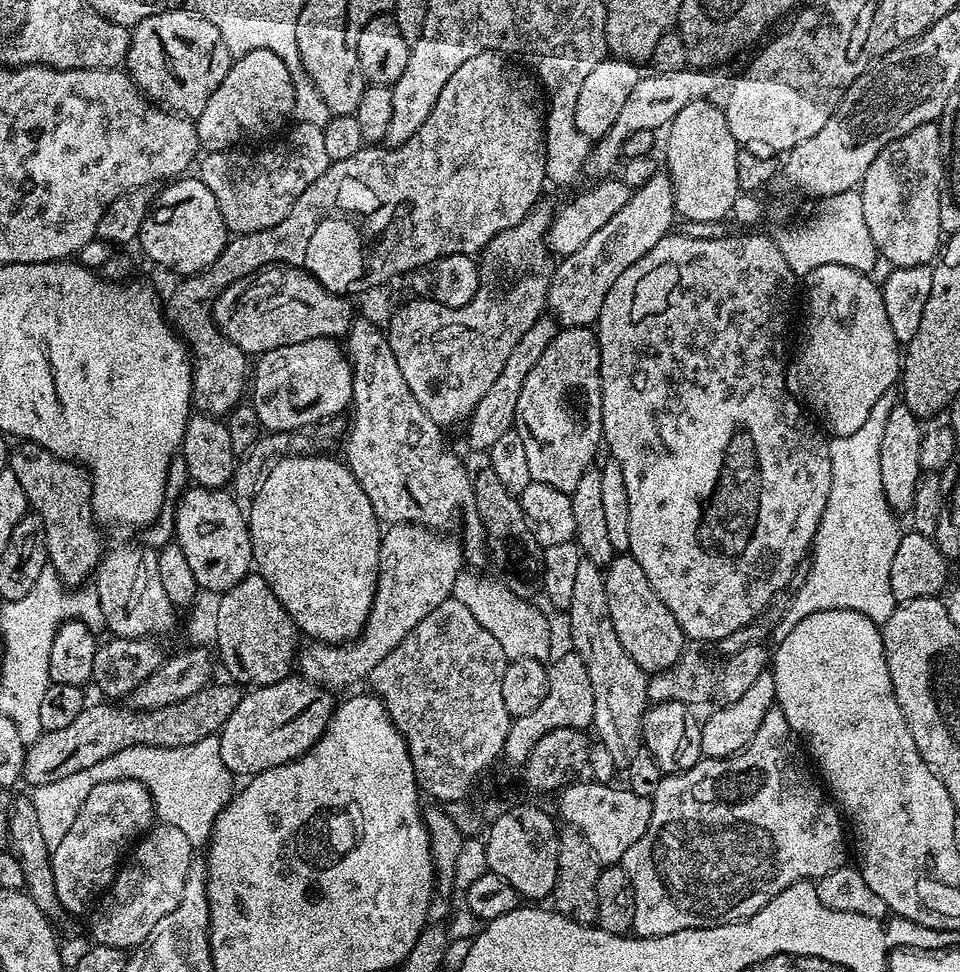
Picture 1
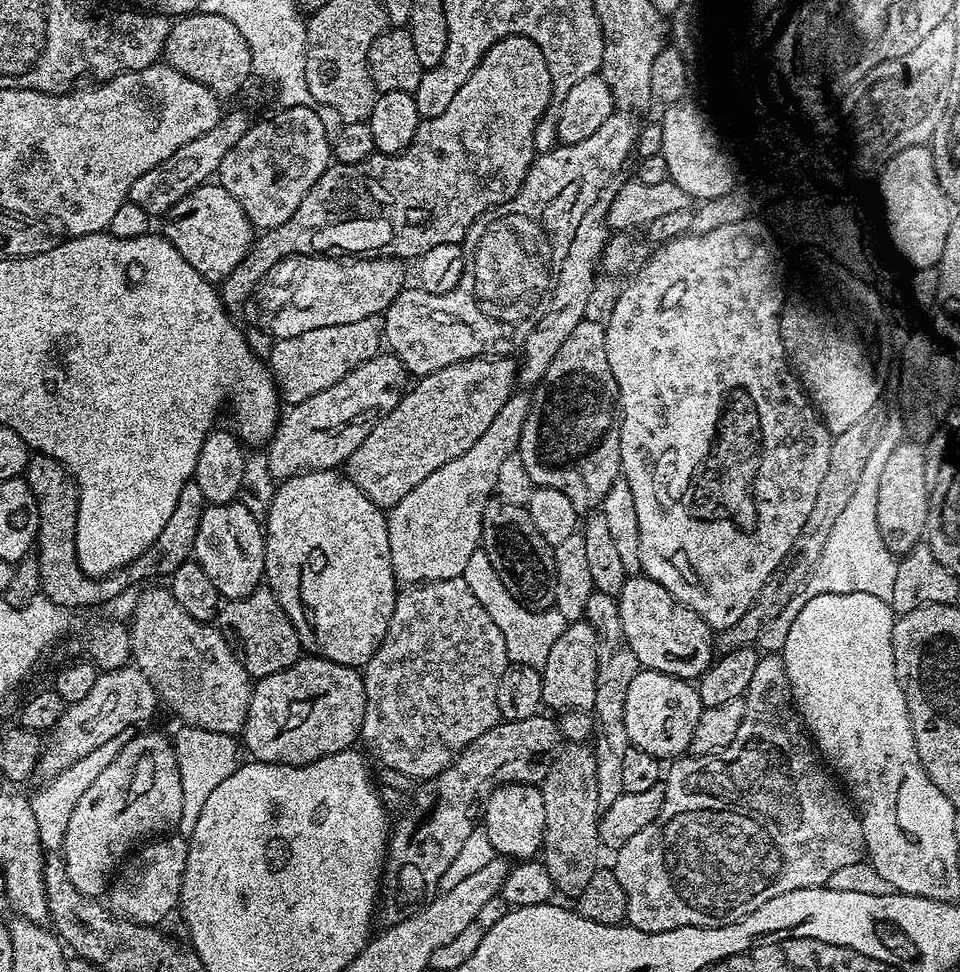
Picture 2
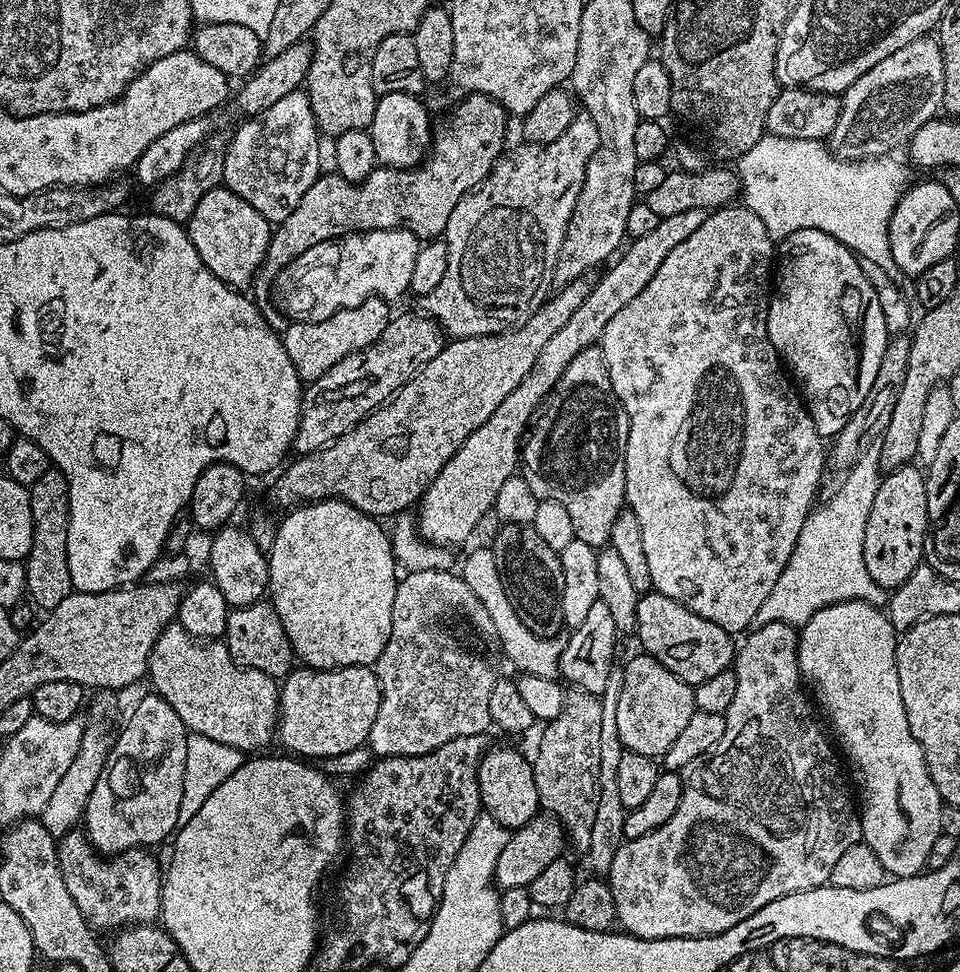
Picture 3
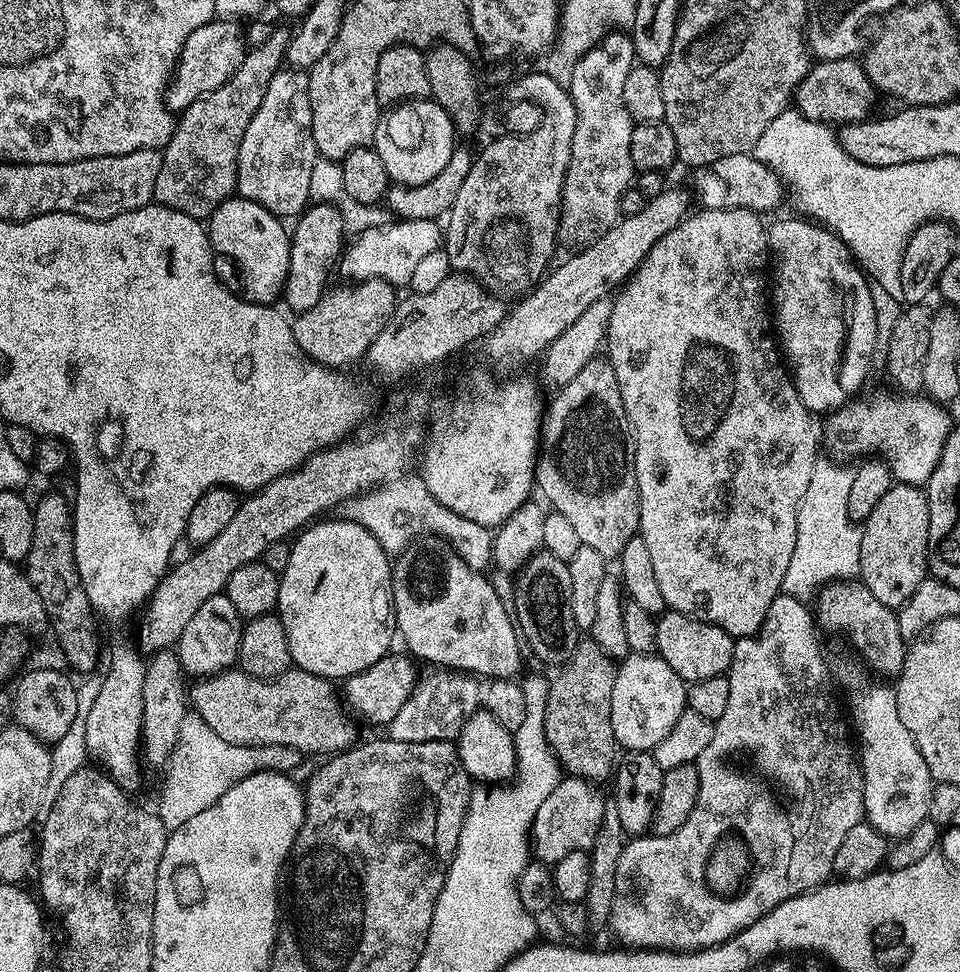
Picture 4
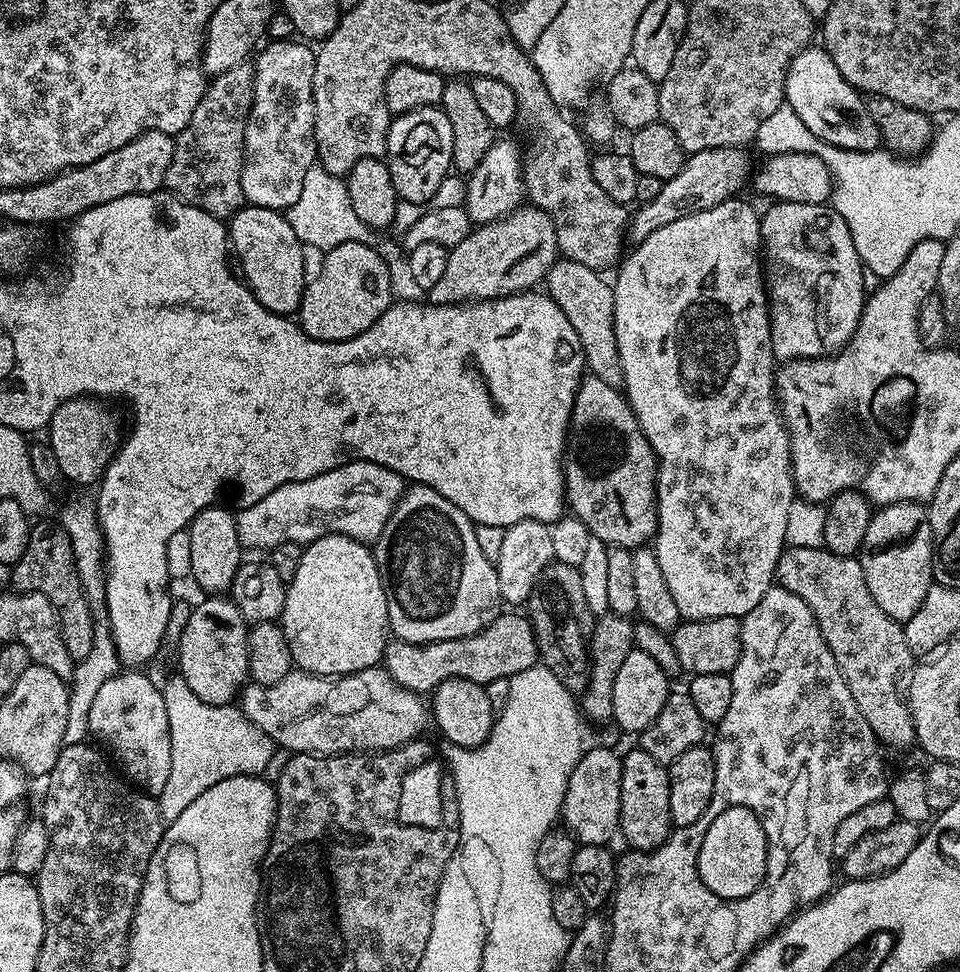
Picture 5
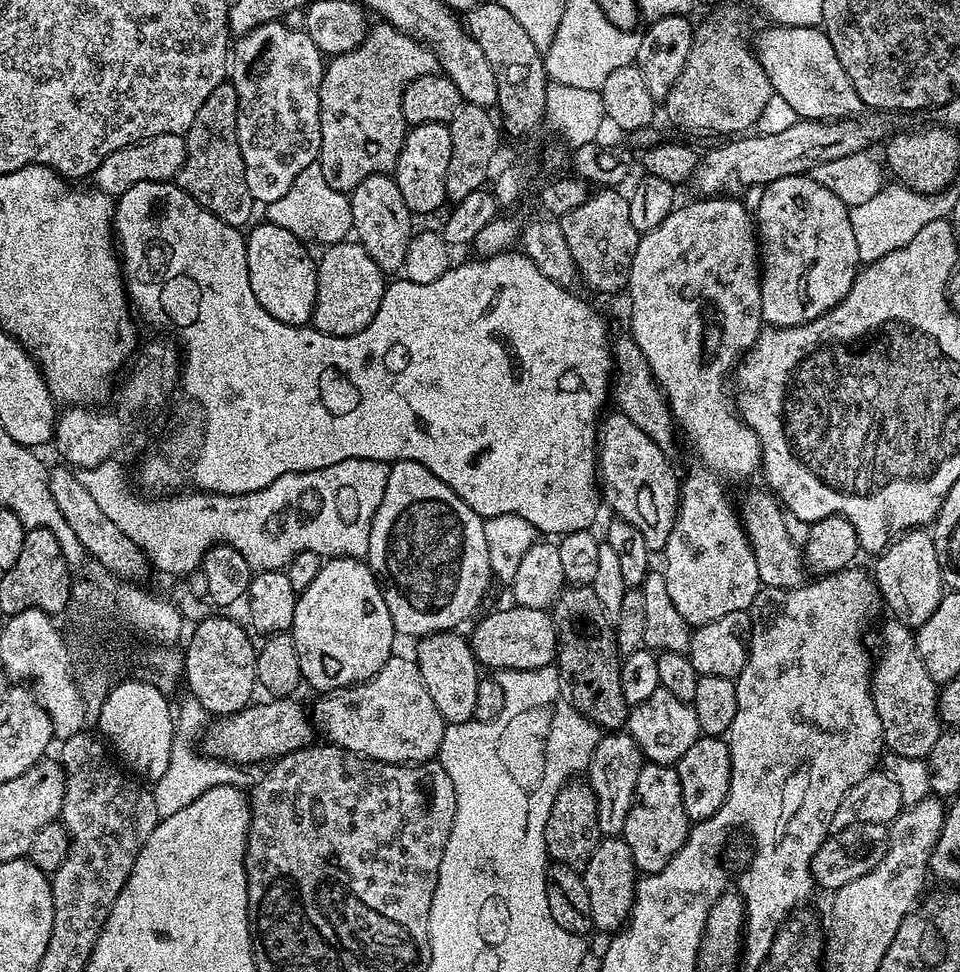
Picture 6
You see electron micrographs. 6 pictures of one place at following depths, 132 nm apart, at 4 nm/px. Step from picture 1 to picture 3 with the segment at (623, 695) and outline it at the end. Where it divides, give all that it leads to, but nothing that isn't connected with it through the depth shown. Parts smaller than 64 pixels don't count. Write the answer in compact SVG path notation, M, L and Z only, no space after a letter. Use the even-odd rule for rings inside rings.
M613 670L606 682L604 695L600 697L602 706L602 743L600 746L600 790L596 794L598 810L594 814L594 830L590 833L590 846L586 853L589 873L607 874L614 862L614 854L624 843L624 818L626 809L622 806L622 798L618 798L618 762L626 750L624 743L618 738L618 694L622 690L623 671Z

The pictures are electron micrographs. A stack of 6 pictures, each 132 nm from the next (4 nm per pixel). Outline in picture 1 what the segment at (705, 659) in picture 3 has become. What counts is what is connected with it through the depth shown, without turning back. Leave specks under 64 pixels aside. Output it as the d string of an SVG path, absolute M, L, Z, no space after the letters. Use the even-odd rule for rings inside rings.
M617 554L604 568L604 581L610 622L614 622L614 634L618 634L618 642L622 642L626 654L649 674L674 666L684 653L686 637L674 614L666 610L666 602L654 594L654 586L650 586L650 578L646 578L642 566L630 554Z

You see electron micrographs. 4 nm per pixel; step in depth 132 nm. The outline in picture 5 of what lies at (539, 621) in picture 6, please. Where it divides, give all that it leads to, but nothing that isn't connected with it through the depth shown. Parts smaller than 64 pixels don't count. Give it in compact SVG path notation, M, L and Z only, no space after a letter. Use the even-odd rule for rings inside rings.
M501 614L493 624L480 632L457 640L411 644L405 640L393 639L384 645L382 657L382 667L388 671L390 678L394 678L394 682L398 682L406 690L417 694L431 694L438 685L447 680L469 680L487 686L498 678L522 674L522 670L536 663L536 635L532 629L532 621L524 614Z

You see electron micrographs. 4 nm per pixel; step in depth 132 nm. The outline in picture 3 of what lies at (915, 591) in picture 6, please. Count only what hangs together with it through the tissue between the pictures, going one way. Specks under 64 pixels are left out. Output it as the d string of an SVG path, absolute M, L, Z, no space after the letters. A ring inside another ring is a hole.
M916 466L887 473L880 481L878 494L874 494L870 518L866 518L864 557L870 578L886 590L902 586L902 582L906 582L906 578L910 578L910 574L914 574L916 567L924 560L924 540L927 537L925 473Z

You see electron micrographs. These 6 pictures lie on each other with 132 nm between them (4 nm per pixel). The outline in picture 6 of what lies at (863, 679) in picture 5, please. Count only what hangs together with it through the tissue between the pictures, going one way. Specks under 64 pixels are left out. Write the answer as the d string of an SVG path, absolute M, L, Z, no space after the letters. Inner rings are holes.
M760 488L746 493L740 504L738 503L740 522L758 562L758 578L766 588L799 588L806 580L801 545L794 543L790 534L786 534L786 526L782 526L782 514L785 509L780 501L771 491ZM885 620L880 632L880 657L875 657L872 666L874 710L882 718L885 749L920 762L930 754L942 731L938 685L930 678L926 666L922 666L915 631L897 620Z

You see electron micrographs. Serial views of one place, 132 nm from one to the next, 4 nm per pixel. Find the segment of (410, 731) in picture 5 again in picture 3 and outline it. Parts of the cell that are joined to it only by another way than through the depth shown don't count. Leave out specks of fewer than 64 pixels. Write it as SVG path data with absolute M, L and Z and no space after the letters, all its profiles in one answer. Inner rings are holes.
M180 623L167 624L158 642L154 642L146 676L156 687L153 688L155 695L166 698L166 702L174 706L174 714L182 718L189 733L214 738L214 742L234 746L245 754L267 749L264 747L273 743L276 722L280 718L280 684L273 677L262 674L262 670L250 670L233 662L228 648L219 639L207 641L194 638Z

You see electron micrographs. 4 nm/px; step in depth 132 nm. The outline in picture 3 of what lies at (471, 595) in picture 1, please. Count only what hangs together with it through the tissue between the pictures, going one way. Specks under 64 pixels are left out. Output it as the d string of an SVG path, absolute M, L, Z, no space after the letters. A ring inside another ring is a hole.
M491 547L474 549L464 560L462 575L466 586L474 590L474 598L478 598L486 614L490 614L491 631L496 631L496 636L500 639L500 648L504 651L505 658L517 668L515 671L525 676L557 679L560 676L560 655L564 652L565 641L560 638L535 636L533 632L526 630L526 626L522 626L522 618L518 618L510 598L506 598L506 590L502 586L502 578L498 574Z

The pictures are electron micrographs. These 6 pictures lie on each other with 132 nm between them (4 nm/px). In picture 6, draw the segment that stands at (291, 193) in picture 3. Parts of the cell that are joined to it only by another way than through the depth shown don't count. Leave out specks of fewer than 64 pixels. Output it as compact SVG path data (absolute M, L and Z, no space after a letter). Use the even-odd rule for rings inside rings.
M271 20L265 24L259 24L254 30L250 30L245 36L235 37L230 48L230 83L238 94L238 146L242 150L242 158L246 166L246 186L250 186L250 194L257 205L265 206L282 198L290 186L294 183L294 178L305 170L306 166L319 161L320 147L322 146L322 134L320 133L320 83L324 77L325 57L314 46L314 42L305 31L290 30L280 20Z

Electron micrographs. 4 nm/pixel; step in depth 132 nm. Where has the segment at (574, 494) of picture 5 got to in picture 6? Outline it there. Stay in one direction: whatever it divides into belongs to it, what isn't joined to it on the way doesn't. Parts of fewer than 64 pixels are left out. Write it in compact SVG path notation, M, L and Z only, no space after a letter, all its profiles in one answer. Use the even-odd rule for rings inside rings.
M618 410L610 412L599 421L596 433L598 487L603 503L607 507L609 504L619 519L630 522L630 526L638 526L642 538L646 538L649 553L663 553L680 510L681 477L676 477L668 461L669 453L663 452L650 438L646 438L646 434L642 434L642 430L626 418L626 414Z

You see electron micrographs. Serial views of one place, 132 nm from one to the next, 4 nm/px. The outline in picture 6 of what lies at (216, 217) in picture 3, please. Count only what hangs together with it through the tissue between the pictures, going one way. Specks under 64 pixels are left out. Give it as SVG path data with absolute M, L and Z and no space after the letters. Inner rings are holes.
M269 222L261 223L253 223L246 232L246 270L250 274L250 290L254 290L254 298L258 298L262 310L278 318L278 322L307 325L318 294L317 261L304 249L307 248L305 241L290 230Z

